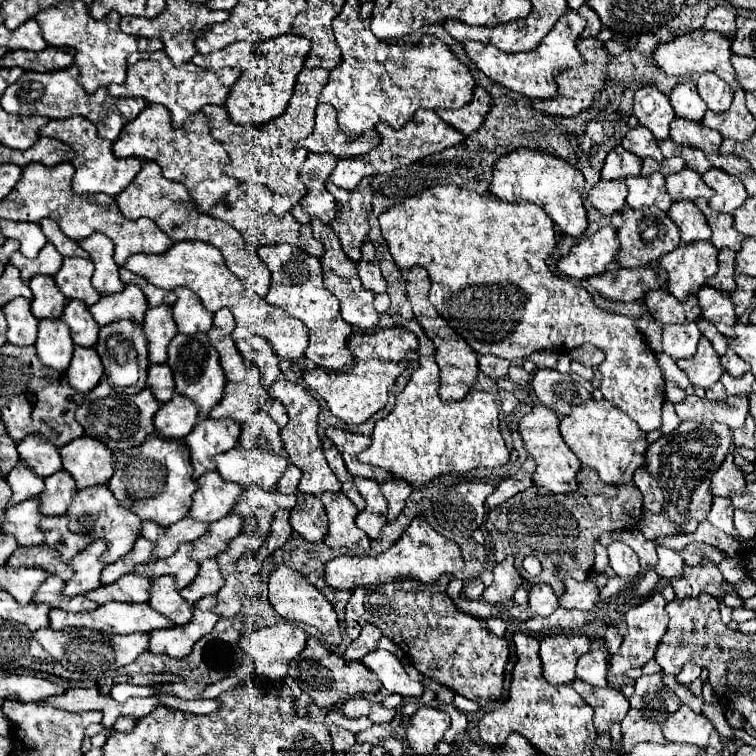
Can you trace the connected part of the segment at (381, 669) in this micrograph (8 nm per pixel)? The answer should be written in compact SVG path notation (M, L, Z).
M373 650L361 658L361 664L373 670L381 686L389 694L401 694L405 698L419 698L423 694L421 682L413 682L403 670L399 658L387 650Z

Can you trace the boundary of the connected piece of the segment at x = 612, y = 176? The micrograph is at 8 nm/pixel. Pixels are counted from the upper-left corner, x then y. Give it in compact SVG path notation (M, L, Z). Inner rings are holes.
M615 146L605 160L605 166L601 170L603 180L619 180L627 176L639 176L641 174L641 158L627 152L623 146Z

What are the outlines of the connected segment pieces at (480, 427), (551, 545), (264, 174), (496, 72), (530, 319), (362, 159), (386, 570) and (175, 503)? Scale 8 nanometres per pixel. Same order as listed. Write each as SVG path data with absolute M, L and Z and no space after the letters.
M421 356L419 368L411 374L407 386L397 394L395 408L391 410L391 414L375 422L371 446L359 454L359 460L389 470L393 476L409 482L411 486L425 486L435 476L441 476L445 472L467 472L481 466L495 468L507 464L509 450L499 432L495 398L489 392L473 390L459 402L441 404L437 390L439 390L439 366L435 364L433 356Z
M581 468L577 474L579 486L587 486L587 490L577 488L567 494L553 494L545 488L531 486L525 492L519 492L501 504L499 508L489 510L487 530L493 540L495 560L501 562L505 556L515 556L515 568L529 582L529 574L523 570L523 558L535 556L543 572L537 576L543 584L549 584L557 596L563 594L563 578L587 580L593 566L593 544L603 532L617 530L635 530L641 520L643 496L633 482L625 484L603 484L595 470Z
M303 68L295 82L295 92L291 96L291 102L287 106L287 112L283 112L279 118L261 124L261 126L235 126L227 110L223 106L203 106L201 112L209 120L209 130L215 140L219 140L227 154L229 154L229 166L233 168L233 178L241 180L253 180L267 186L273 194L273 214L281 216L289 212L301 198L303 198L303 184L299 182L299 168L307 158L305 148L297 148L299 140L307 138L313 132L315 124L315 106L319 92L323 90L323 84L327 84L329 72L323 68Z
M567 10L553 26L553 30L541 40L541 44L535 50L529 52L517 52L517 54L507 54L497 48L491 48L489 44L479 44L479 42L465 42L463 50L473 62L477 70L481 70L485 76L489 76L493 82L499 82L501 86L523 94L527 98L551 98L555 96L555 80L553 72L555 68L567 68L567 66L583 66L583 58L579 56L575 42L579 40L581 32L585 28L585 18L575 12Z
M435 186L415 192L401 204L385 210L379 216L379 224L395 264L401 270L409 270L409 266L421 266L427 270L431 280L431 304L477 354L517 360L535 350L569 352L585 342L595 344L607 354L599 366L599 372L603 374L599 386L603 398L633 418L643 432L651 432L661 426L665 380L655 354L649 350L643 334L635 328L637 320L597 308L583 288L551 272L547 258L551 256L557 240L551 218L543 208L529 202L505 202L493 194L477 194L459 186Z
M417 110L415 116L401 130L393 130L387 124L377 124L375 130L381 136L379 146L373 148L371 152L367 152L365 156L359 156L359 158L341 158L329 176L329 180L335 186L351 190L365 176L375 176L381 172L397 170L401 166L409 166L427 154L435 154L435 152L441 152L445 148L455 146L455 144L461 144L461 140L465 138L461 132L455 132L455 128L451 128L449 124L443 124L443 120L439 120L439 116L433 110Z
M413 518L409 528L399 536L399 540L385 552L375 558L369 556L339 556L325 564L325 582L337 590L353 590L357 586L367 584L383 584L395 582L401 578L413 578L423 584L435 582L443 574L453 574L465 566L461 558L461 550L453 540L437 534L425 518Z
M151 434L143 444L123 452L113 452L113 456L117 464L107 486L119 504L131 508L141 520L151 520L159 526L171 526L187 516L197 482L193 480L189 448L183 442Z

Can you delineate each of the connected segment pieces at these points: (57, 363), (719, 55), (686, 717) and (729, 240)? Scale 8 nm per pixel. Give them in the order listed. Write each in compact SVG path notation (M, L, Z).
M41 320L35 348L45 366L65 372L73 356L73 340L67 332L67 324L63 324L63 320Z
M693 30L683 36L673 38L671 42L659 44L651 56L651 64L655 64L661 72L667 76L691 76L691 74L703 74L713 72L719 78L723 78L727 84L735 84L735 70L731 68L731 40L725 36L719 36L717 32L707 30Z
M681 706L675 714L669 714L661 730L667 742L695 744L701 748L713 748L715 752L723 750L723 742L715 726L703 714L695 714L689 706Z
M695 200L695 206L699 208L699 212L705 216L707 224L713 230L711 236L711 244L721 250L721 248L729 248L733 252L741 250L741 242L743 242L743 234L735 232L733 228L733 216L719 216L719 212L711 212L711 208L707 208L707 200Z

